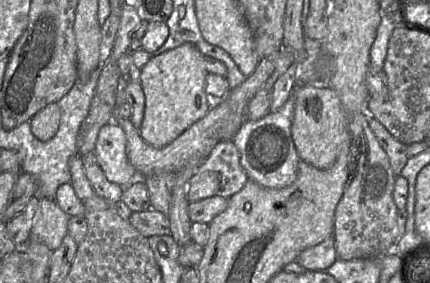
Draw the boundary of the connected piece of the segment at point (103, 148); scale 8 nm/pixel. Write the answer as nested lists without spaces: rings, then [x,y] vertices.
[[[111,121],[98,134],[94,153],[106,178],[126,188],[139,178],[127,156],[126,135],[122,127]]]

